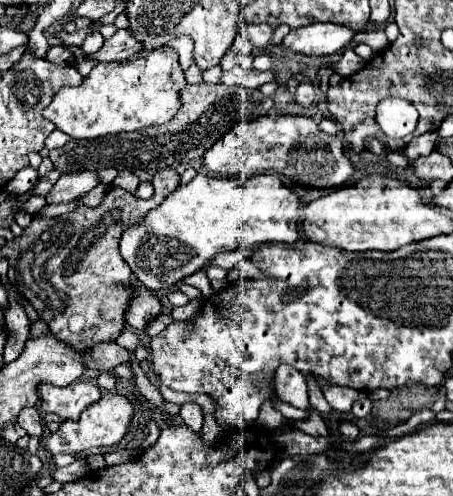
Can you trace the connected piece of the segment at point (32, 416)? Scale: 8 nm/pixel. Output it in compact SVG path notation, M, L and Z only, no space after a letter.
M34 407L22 409L22 413L16 417L16 421L22 429L26 429L26 433L30 437L42 437L42 421L40 421L38 409L34 409Z

